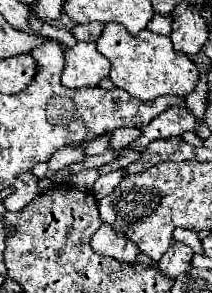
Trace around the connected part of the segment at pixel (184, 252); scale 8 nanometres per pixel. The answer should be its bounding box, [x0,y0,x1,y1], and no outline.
[158,241,192,277]

